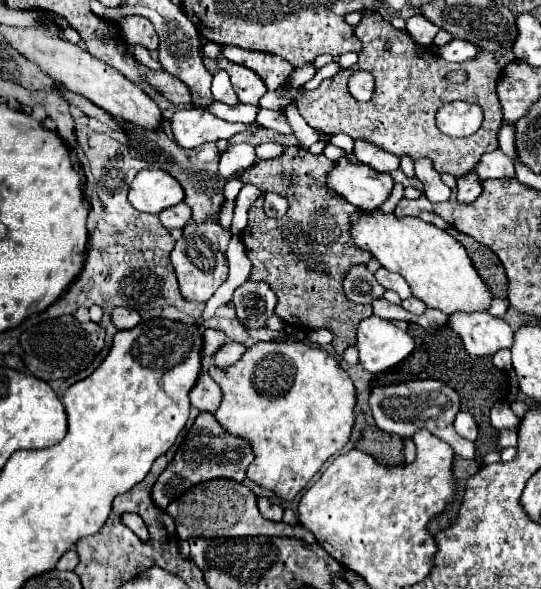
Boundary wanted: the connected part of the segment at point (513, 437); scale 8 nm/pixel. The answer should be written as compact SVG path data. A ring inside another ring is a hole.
M501 430L498 435L498 449L504 449L507 447L516 447L517 445L517 432L510 430Z

